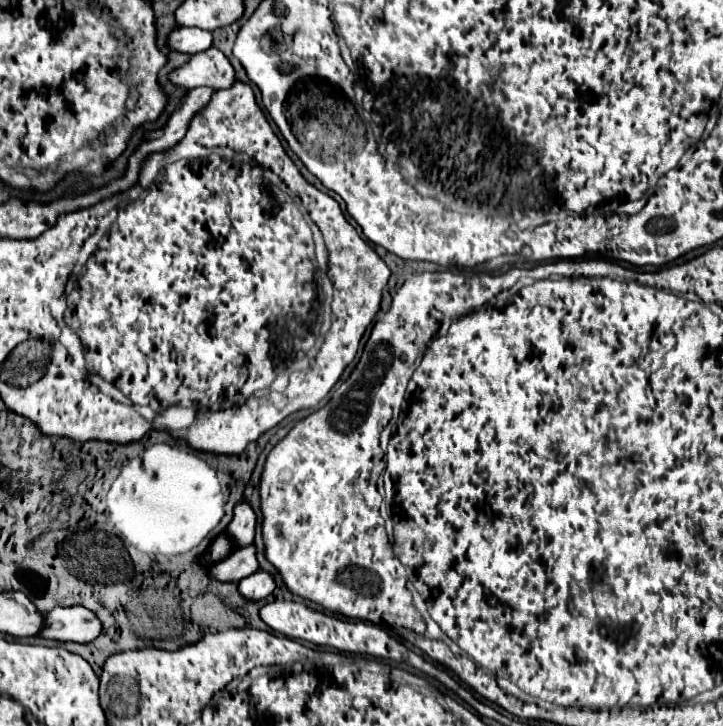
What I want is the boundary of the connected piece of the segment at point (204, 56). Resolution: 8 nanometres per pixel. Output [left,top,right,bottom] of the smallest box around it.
[170,47,236,89]

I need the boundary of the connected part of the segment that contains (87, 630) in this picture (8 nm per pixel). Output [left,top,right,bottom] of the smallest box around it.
[40,607,102,643]

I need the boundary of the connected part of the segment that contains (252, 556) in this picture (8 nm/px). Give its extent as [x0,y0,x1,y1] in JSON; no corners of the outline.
[210,545,258,581]

